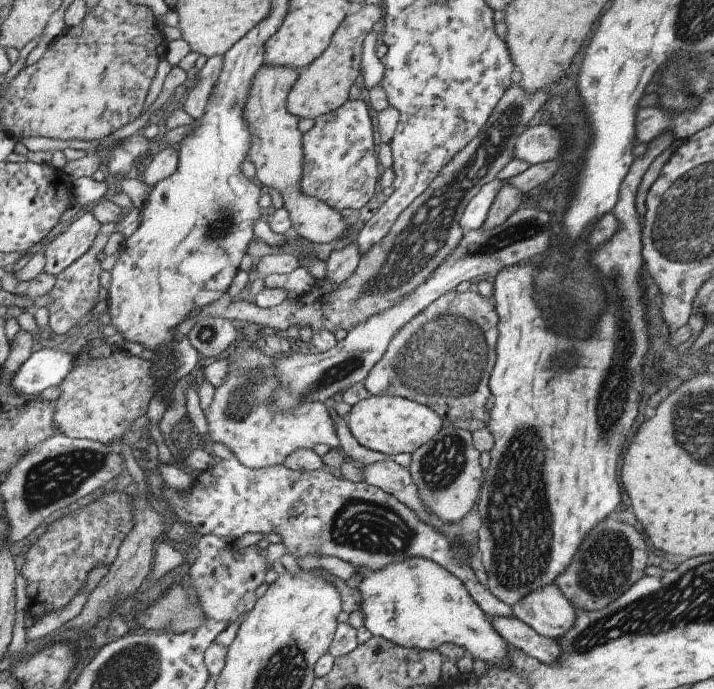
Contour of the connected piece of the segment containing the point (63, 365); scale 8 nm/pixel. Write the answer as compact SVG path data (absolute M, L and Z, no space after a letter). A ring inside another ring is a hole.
M66 347L42 348L34 352L12 378L12 390L26 396L36 396L42 391L57 386L68 376L72 362L78 354L70 354Z

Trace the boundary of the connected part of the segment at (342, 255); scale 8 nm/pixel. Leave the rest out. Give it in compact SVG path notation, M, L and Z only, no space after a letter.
M356 242L348 244L342 250L334 250L329 255L324 274L325 282L334 282L334 284L346 282L358 267L359 254Z

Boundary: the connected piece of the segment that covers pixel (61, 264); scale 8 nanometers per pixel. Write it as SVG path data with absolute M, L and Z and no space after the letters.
M86 212L82 218L78 218L68 226L68 230L60 234L52 243L42 250L46 257L46 265L43 272L57 276L74 264L88 252L88 248L94 244L100 224L92 212Z

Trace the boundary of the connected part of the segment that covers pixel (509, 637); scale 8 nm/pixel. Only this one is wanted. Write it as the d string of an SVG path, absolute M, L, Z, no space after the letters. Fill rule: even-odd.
M492 618L494 630L508 642L508 645L522 650L530 658L536 658L542 664L556 664L560 658L560 644L556 639L545 638L537 634L528 624L514 618Z

